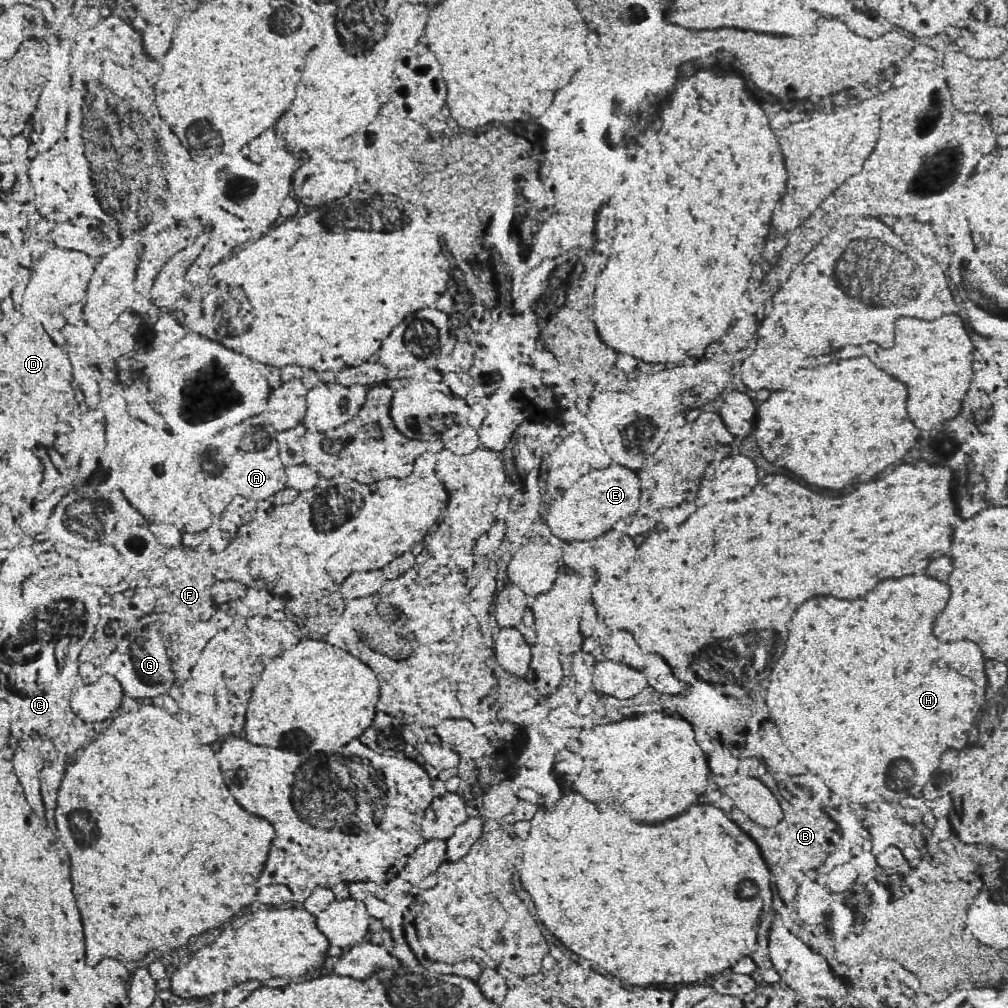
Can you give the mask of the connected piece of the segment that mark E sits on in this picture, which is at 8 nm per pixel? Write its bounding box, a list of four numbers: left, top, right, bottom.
[548,464,642,542]

